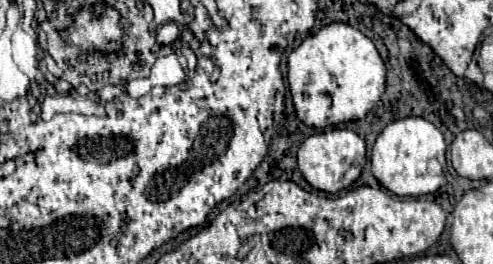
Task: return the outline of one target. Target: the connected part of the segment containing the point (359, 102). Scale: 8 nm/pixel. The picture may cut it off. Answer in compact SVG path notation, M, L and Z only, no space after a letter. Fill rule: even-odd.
M330 23L322 27L316 35L306 37L300 47L296 47L288 57L288 85L294 99L296 115L308 127L328 127L340 125L356 119L364 119L366 113L380 101L386 89L386 67L376 51L374 43L360 33L358 29L350 27L348 23Z

